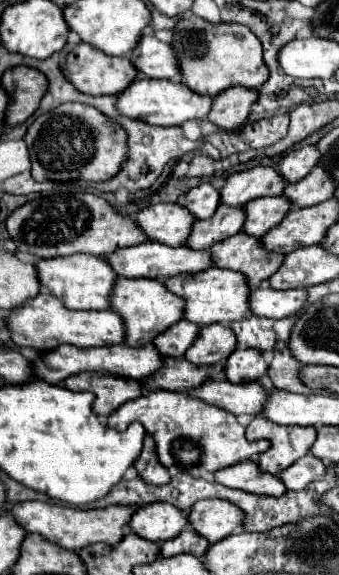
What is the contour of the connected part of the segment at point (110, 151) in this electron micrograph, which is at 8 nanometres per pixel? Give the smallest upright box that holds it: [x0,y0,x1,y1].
[24,103,126,181]

